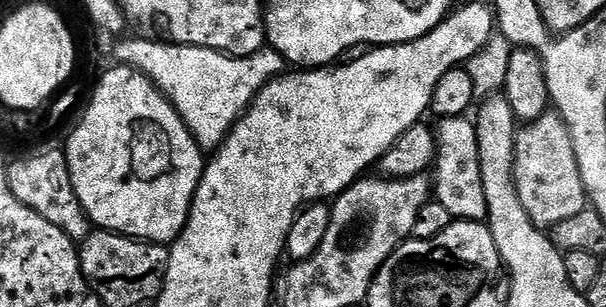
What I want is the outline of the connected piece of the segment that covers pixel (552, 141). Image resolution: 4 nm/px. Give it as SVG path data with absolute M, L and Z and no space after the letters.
M548 110L536 120L524 123L515 134L515 179L519 185L521 206L537 227L549 230L573 214L588 207L589 197L583 189L573 138L562 116Z

